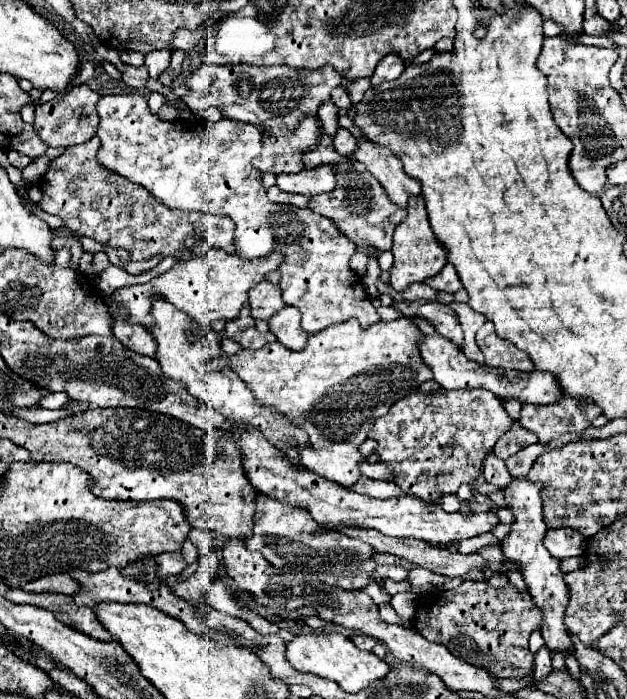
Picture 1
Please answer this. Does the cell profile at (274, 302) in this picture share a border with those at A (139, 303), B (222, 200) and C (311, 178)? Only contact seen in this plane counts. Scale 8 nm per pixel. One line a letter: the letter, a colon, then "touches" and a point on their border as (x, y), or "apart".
A: touches (250, 289)
B: touches (281, 295)
C: apart

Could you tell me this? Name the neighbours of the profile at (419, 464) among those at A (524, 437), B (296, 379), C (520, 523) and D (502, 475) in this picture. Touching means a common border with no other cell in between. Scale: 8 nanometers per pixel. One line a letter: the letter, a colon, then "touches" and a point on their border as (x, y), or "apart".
A: touches (501, 434)
B: touches (389, 408)
C: apart
D: touches (483, 459)

